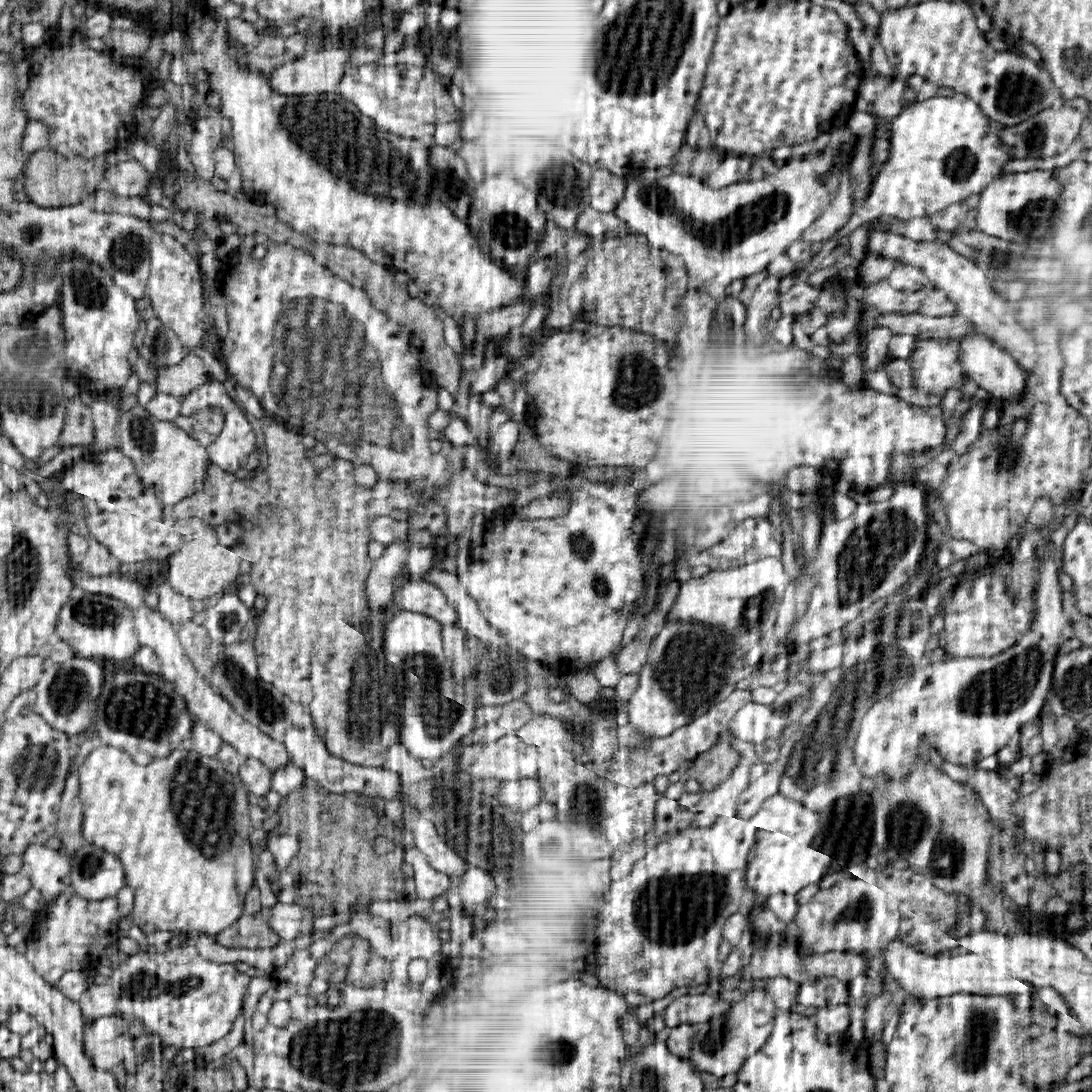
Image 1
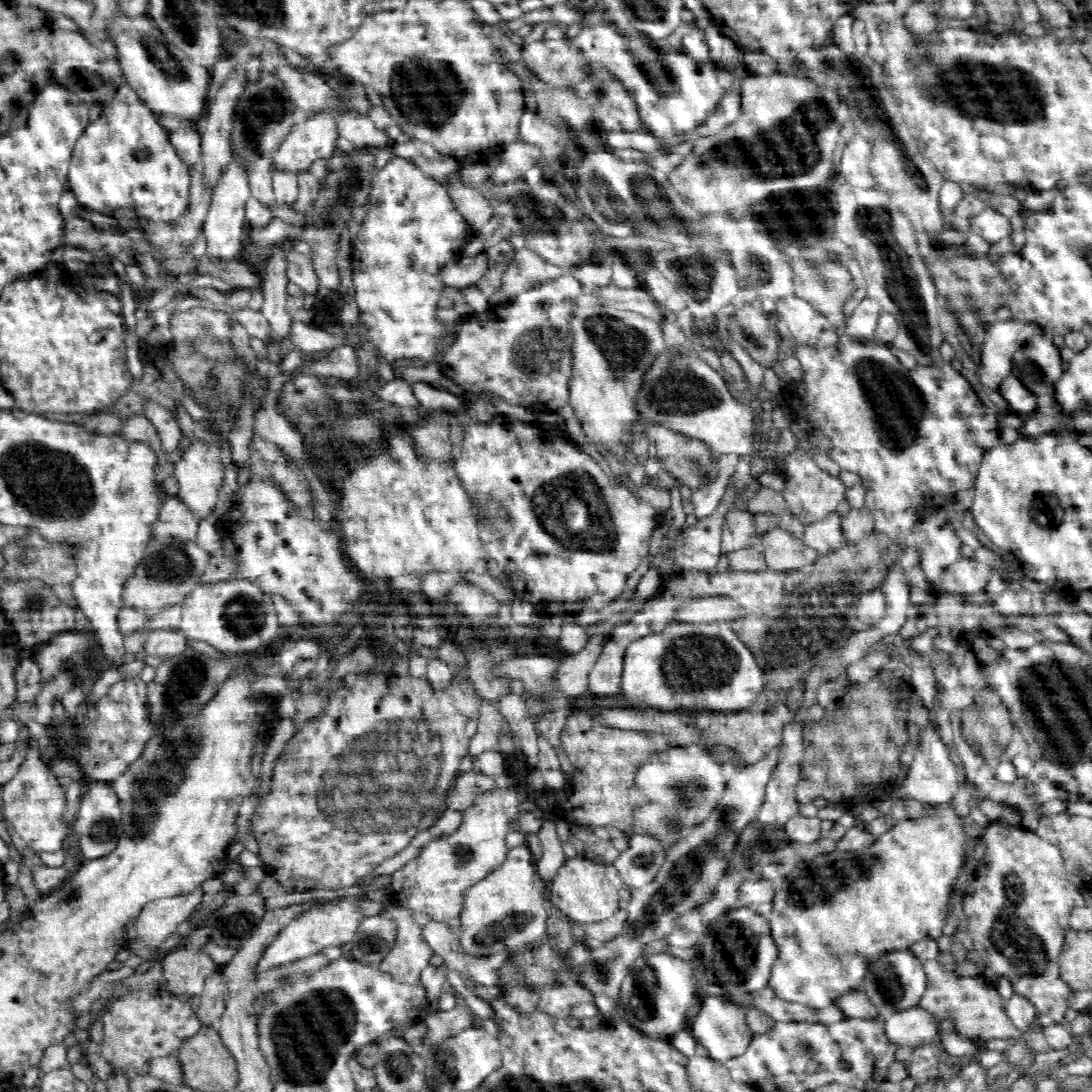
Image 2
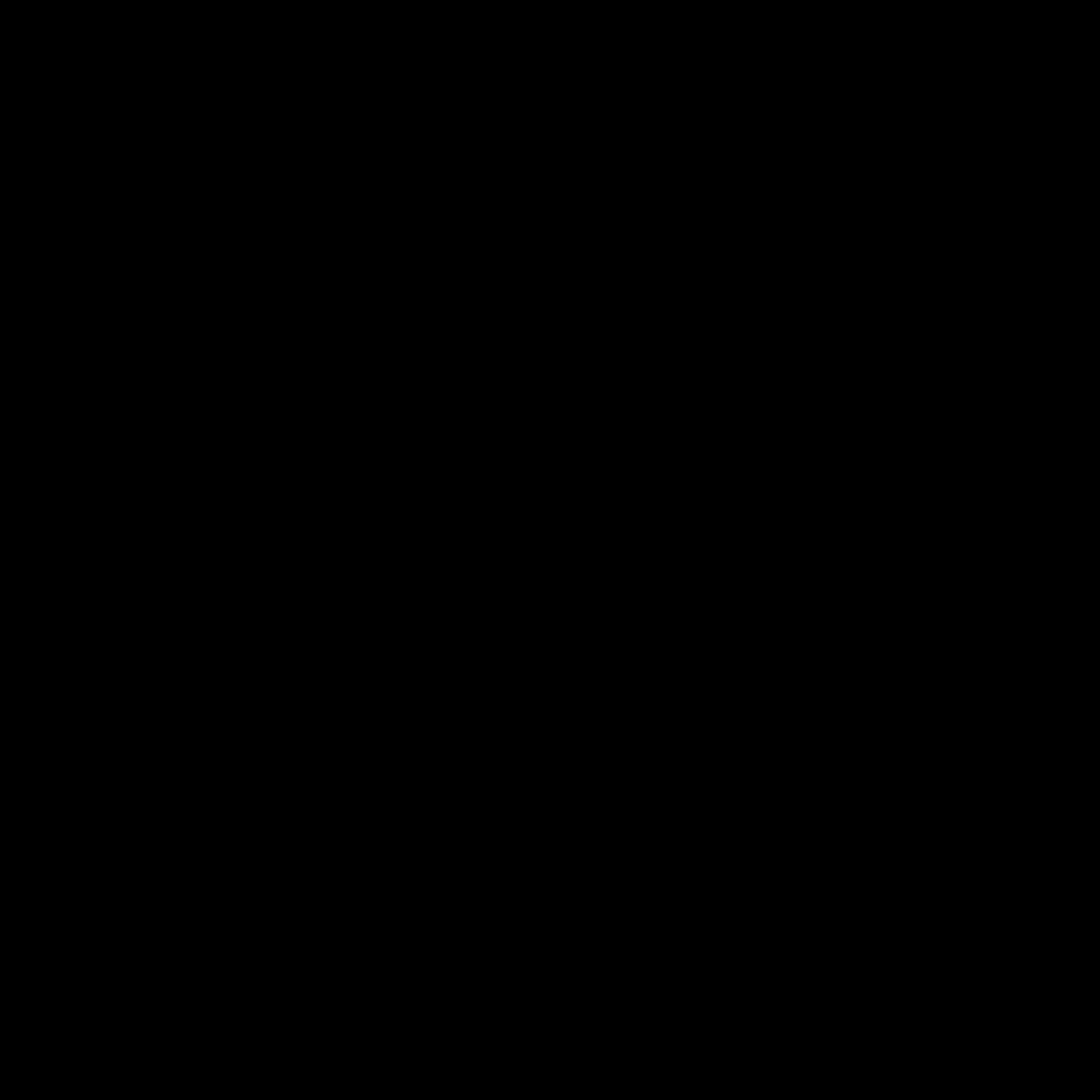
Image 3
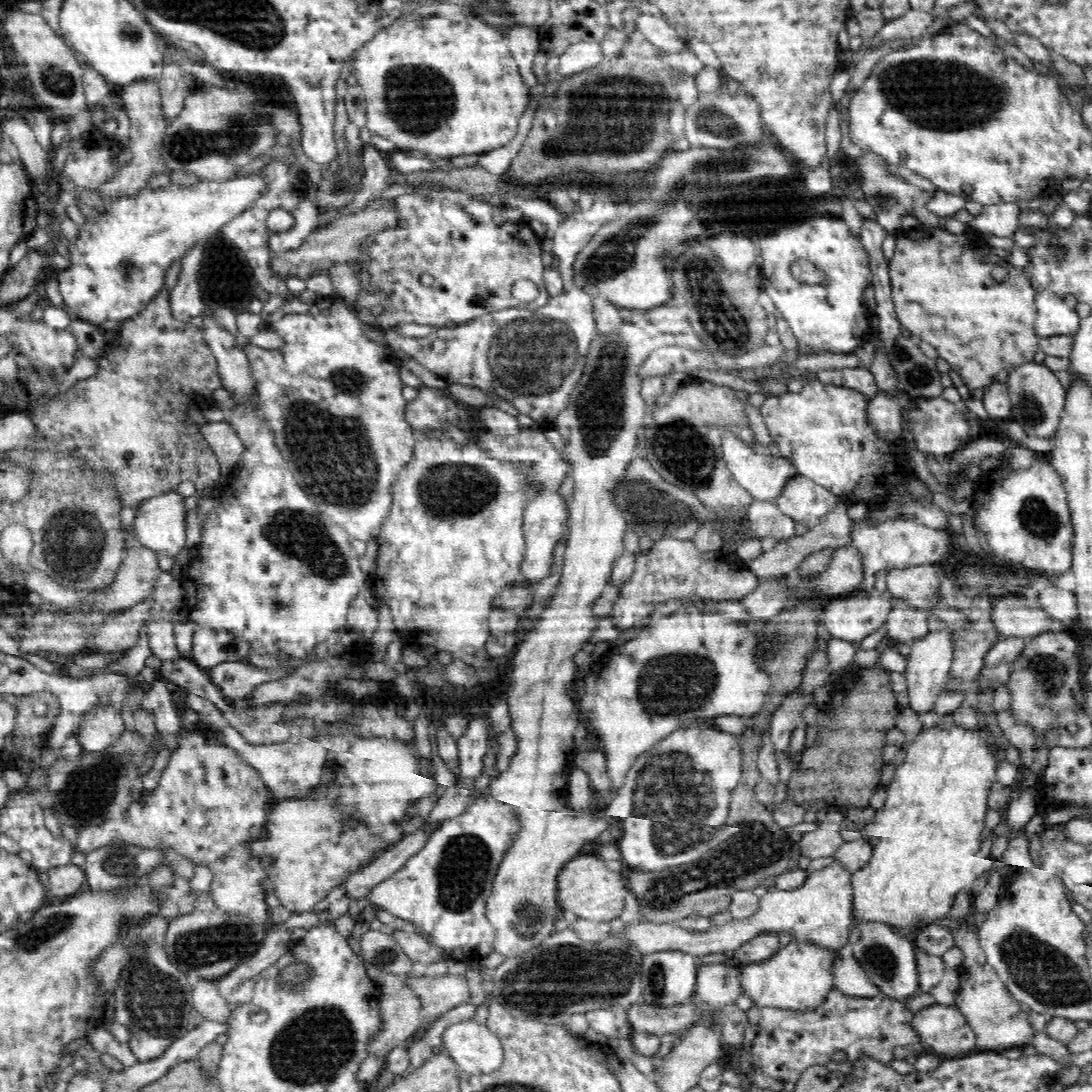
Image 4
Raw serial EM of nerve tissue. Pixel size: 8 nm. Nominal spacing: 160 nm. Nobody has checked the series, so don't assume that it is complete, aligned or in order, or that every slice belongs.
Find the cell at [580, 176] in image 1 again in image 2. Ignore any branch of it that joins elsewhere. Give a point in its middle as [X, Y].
[171, 568]

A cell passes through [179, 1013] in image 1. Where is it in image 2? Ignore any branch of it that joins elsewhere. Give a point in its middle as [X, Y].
[1017, 910]

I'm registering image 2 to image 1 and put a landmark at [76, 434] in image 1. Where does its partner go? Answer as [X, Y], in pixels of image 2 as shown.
[476, 1012]

